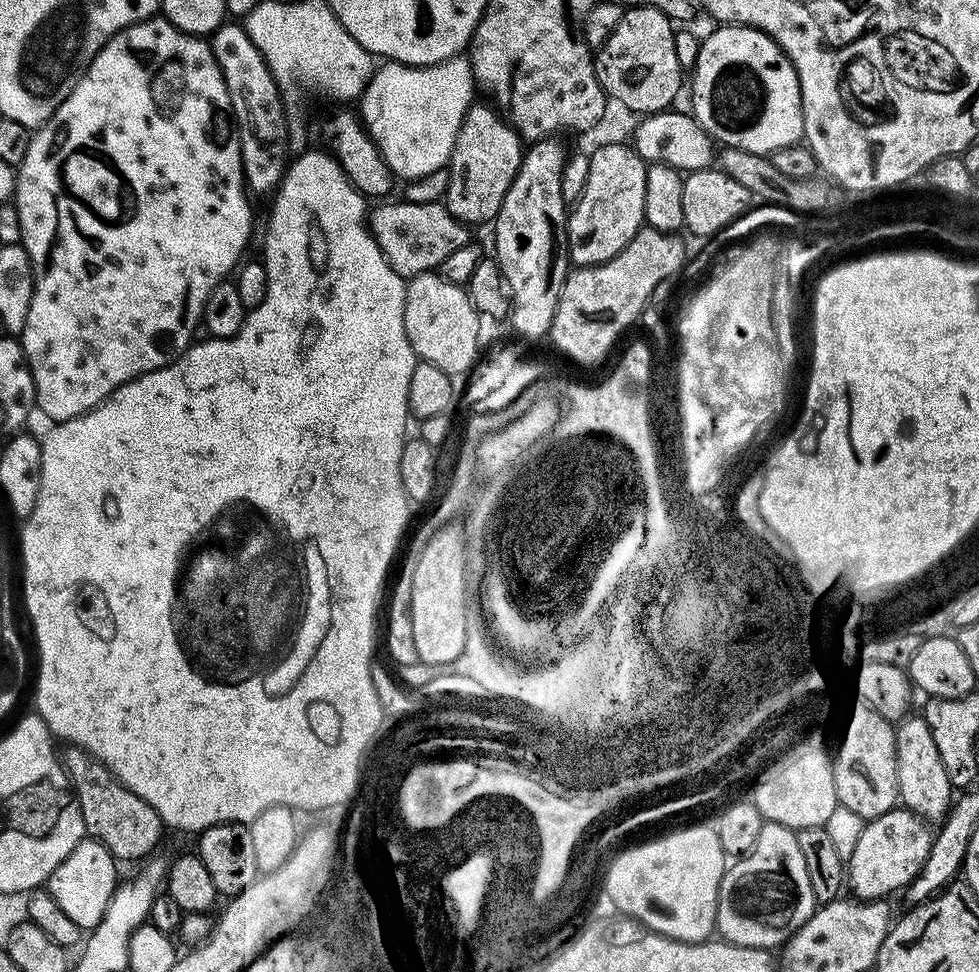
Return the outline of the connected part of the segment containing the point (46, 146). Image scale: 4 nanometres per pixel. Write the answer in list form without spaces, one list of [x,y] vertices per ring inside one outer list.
[[[163,18],[140,20],[128,28],[123,28],[122,31],[116,33],[115,36],[110,37],[105,42],[104,49],[90,62],[90,66],[83,72],[80,81],[74,86],[74,90],[70,90],[70,94],[62,102],[62,106],[58,106],[58,110],[54,110],[52,117],[41,128],[35,129],[31,133],[29,148],[25,152],[25,157],[22,158],[18,165],[16,195],[14,197],[18,218],[22,222],[22,243],[26,254],[30,254],[30,266],[34,274],[34,294],[30,298],[30,314],[26,314],[26,326],[22,333],[22,343],[24,345],[24,357],[28,359],[28,369],[32,371],[32,381],[36,387],[35,407],[39,411],[41,408],[49,416],[49,421],[59,422],[78,418],[82,414],[86,414],[90,409],[97,408],[114,389],[121,388],[126,382],[130,382],[147,372],[153,372],[159,368],[164,368],[168,364],[173,364],[192,344],[191,334],[196,328],[201,327],[204,307],[206,307],[207,300],[210,298],[212,291],[219,284],[227,281],[233,275],[237,265],[241,263],[242,257],[240,255],[243,254],[244,247],[247,246],[248,239],[252,236],[252,204],[248,201],[250,193],[244,179],[240,134],[237,132],[232,118],[230,94],[226,90],[224,75],[216,61],[216,52],[208,43],[207,39],[191,36],[189,32],[180,32],[169,20]]]

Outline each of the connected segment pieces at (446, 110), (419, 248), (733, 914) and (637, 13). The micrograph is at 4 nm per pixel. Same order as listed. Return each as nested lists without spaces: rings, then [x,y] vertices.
[[[467,55],[452,56],[440,64],[419,66],[384,62],[375,69],[364,92],[359,96],[358,115],[382,155],[395,158],[406,155],[408,148],[428,148],[429,165],[432,168],[442,168],[451,161],[458,130],[462,126],[464,115],[474,103],[472,92],[474,93],[472,61]]]
[[[380,202],[377,208],[371,209],[366,221],[372,237],[378,242],[386,262],[405,278],[420,276],[423,272],[431,272],[439,269],[440,263],[454,250],[470,243],[469,225],[461,220],[456,220],[443,203],[438,204],[388,204],[392,202]]]
[[[766,822],[758,842],[733,864],[736,865],[731,865],[720,879],[715,927],[719,939],[743,948],[779,949],[818,907],[796,832]]]
[[[644,2],[641,8],[625,7],[618,26],[614,28],[604,46],[594,56],[596,77],[608,99],[618,99],[637,114],[663,112],[672,108],[674,96],[682,85],[682,79],[680,79],[682,69],[678,62],[678,53],[674,50],[677,29],[672,28],[672,24],[674,24],[673,17],[652,7],[651,3]]]

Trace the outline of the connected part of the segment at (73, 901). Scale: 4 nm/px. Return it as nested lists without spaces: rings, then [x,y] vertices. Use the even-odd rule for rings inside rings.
[[[85,838],[70,850],[70,854],[50,874],[46,885],[47,892],[54,902],[61,907],[62,913],[77,924],[81,930],[91,930],[106,914],[106,906],[112,895],[116,893],[118,877],[116,877],[118,861],[96,840]]]

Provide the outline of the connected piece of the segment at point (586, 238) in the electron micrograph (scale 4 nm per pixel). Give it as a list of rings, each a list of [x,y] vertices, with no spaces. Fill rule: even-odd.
[[[627,143],[606,145],[590,156],[590,178],[586,178],[586,190],[582,190],[582,198],[571,205],[566,216],[568,252],[572,255],[573,265],[585,268],[606,262],[617,256],[628,245],[630,238],[634,238],[634,234],[644,224],[647,173],[648,164],[637,154],[635,147]]]

